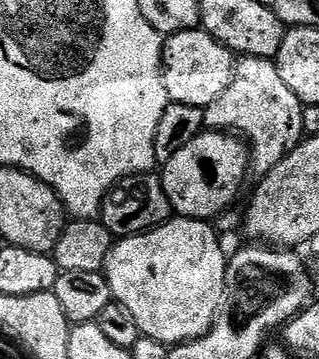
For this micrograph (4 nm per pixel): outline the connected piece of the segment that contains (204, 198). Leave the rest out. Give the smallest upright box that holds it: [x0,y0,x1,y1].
[160,130,252,222]

